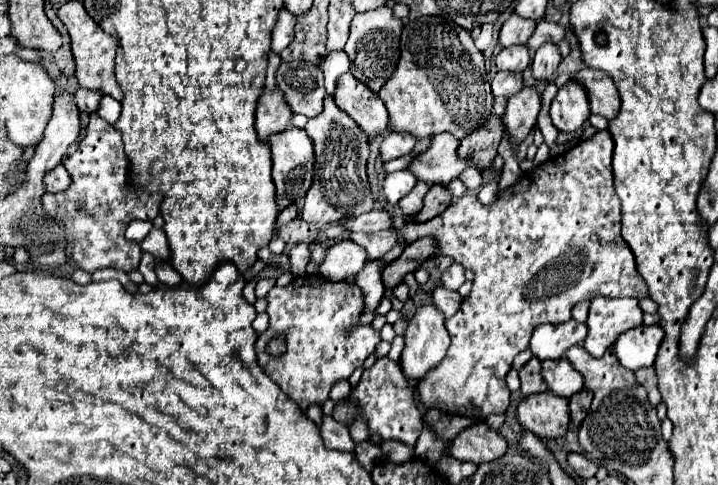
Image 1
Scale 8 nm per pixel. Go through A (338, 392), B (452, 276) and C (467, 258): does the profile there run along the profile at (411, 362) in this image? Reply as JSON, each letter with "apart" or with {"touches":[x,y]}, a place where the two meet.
{"A":"apart","B":"apart","C":{"touches":[446,349]}}

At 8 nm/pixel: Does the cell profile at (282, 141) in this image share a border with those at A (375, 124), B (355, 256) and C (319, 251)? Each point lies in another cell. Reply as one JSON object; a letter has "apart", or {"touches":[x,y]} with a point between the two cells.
{"A":"apart","B":"apart","C":"apart"}

